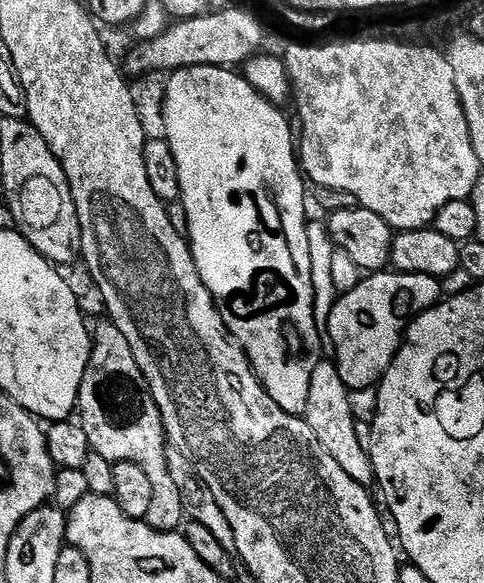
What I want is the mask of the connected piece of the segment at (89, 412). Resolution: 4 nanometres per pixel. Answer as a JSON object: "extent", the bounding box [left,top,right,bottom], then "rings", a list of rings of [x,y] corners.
{"extent":[77,320,184,533],"rings":[[[103,320],[103,325],[93,326],[92,344],[90,347],[90,362],[84,371],[84,379],[80,383],[78,392],[77,416],[93,452],[104,455],[109,461],[127,461],[136,463],[148,474],[148,480],[152,483],[152,503],[148,506],[148,515],[145,522],[161,533],[173,533],[181,530],[184,525],[182,512],[182,500],[172,480],[172,471],[168,471],[168,455],[166,454],[168,442],[166,440],[166,428],[160,415],[160,407],[156,407],[156,399],[150,394],[150,385],[144,379],[144,371],[140,371],[140,363],[132,355],[132,347],[128,347],[128,339],[124,339],[124,331],[116,327],[113,321]]]}

